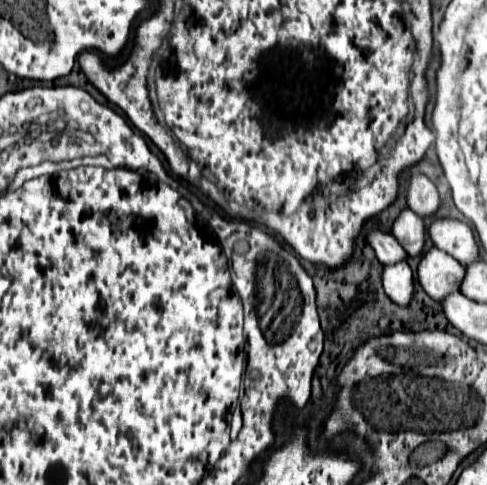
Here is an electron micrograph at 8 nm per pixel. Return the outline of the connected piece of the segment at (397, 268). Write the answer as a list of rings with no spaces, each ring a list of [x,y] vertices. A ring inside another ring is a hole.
[[[399,262],[393,266],[385,266],[383,270],[383,288],[385,294],[399,306],[409,306],[415,284],[413,284],[413,272],[407,262]]]

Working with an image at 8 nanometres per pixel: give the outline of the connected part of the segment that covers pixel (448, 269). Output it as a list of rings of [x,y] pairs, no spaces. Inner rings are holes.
[[[431,248],[421,258],[417,278],[423,290],[433,300],[441,300],[453,294],[453,290],[459,290],[463,274],[465,274],[465,268],[453,256],[449,256],[439,248]],[[453,278],[455,282],[451,282]]]

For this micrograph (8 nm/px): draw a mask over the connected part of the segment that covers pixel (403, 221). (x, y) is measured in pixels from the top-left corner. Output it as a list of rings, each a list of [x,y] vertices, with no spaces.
[[[407,208],[395,220],[393,236],[399,240],[399,244],[407,250],[409,256],[421,256],[425,246],[425,236],[427,236],[425,220]]]

